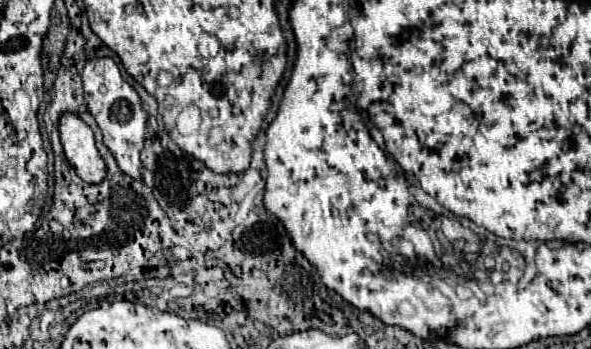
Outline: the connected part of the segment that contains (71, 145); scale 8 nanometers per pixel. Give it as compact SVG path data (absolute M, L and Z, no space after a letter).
M64 114L60 118L60 138L64 154L78 172L78 176L84 182L100 184L106 176L106 164L96 148L90 126L74 114Z

